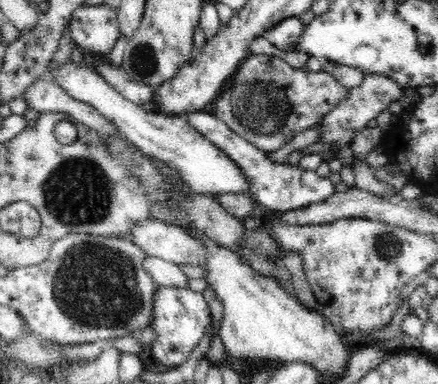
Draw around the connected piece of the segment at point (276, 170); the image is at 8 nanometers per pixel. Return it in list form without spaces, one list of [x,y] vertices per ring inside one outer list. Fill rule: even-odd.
[[[190,111],[184,115],[192,127],[206,140],[226,154],[231,159],[238,170],[248,178],[248,184],[252,188],[252,196],[259,204],[267,206],[274,212],[296,211],[302,207],[310,207],[314,203],[322,203],[330,195],[336,193],[335,187],[330,179],[320,177],[315,171],[308,171],[299,167],[299,165],[289,165],[284,163],[274,163],[267,153],[257,149],[248,140],[236,135],[223,121],[217,118],[215,114],[204,113],[203,111]]]

